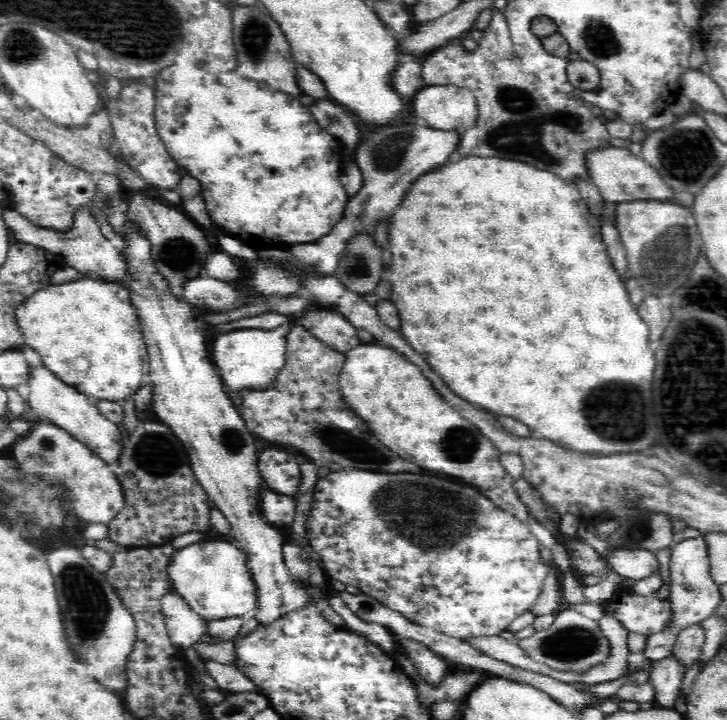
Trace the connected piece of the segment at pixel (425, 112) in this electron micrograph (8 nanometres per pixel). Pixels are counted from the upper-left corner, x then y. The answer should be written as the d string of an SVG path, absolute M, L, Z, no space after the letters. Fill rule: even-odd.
M454 85L421 87L412 96L412 108L419 121L434 128L467 131L476 117L474 93Z

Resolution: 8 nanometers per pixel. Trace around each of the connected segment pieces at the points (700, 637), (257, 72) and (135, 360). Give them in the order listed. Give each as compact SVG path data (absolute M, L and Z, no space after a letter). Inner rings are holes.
M698 622L690 624L678 632L670 658L680 660L686 669L702 654L704 643L704 628Z
M232 6L232 11L232 43L236 50L238 77L248 81L264 82L274 90L298 99L302 94L296 84L296 64L278 24L271 19L264 7L248 9Z
M83 276L77 280L51 284L50 288L36 291L24 304L19 304L14 316L26 346L44 358L45 369L82 395L118 402L130 398L139 390L142 377L147 373L149 348L137 312L130 302L128 289L120 282Z

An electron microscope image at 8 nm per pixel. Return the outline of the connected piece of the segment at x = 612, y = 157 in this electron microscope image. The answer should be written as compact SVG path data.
M610 147L602 152L596 152L589 164L591 181L598 187L608 204L614 206L632 201L674 203L672 187L653 166L648 165L641 156L632 155L628 148Z

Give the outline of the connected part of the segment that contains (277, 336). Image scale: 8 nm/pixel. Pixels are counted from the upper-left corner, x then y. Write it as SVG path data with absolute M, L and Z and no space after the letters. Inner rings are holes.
M281 324L270 330L241 328L222 333L213 342L214 365L217 366L228 391L234 393L268 392L274 388L282 368L286 368L287 342L291 324Z

